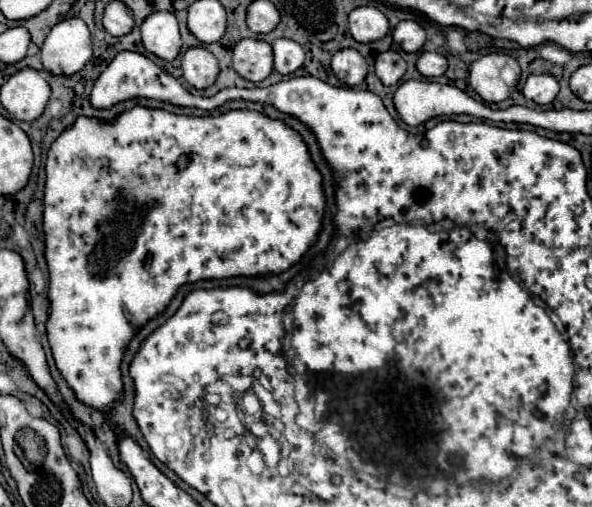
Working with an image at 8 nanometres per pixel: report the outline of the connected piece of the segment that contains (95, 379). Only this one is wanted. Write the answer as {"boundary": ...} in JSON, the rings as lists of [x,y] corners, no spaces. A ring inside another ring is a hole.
{"boundary":[[[136,106],[136,108],[132,108],[132,110],[130,110],[130,112],[124,112],[124,114],[120,114],[120,116],[118,116],[118,120],[116,120],[116,122],[114,122],[114,124],[104,124],[104,122],[100,122],[100,120],[96,120],[96,118],[84,118],[84,116],[80,116],[80,118],[78,118],[78,120],[76,120],[76,122],[74,122],[74,124],[72,124],[72,126],[70,126],[70,128],[68,128],[68,130],[64,130],[64,132],[62,132],[62,134],[60,134],[60,136],[58,136],[58,138],[56,138],[56,140],[54,140],[54,144],[52,144],[52,146],[50,146],[50,150],[48,150],[48,160],[46,160],[46,192],[44,192],[44,234],[46,234],[46,262],[48,262],[48,270],[50,270],[50,286],[48,286],[48,298],[50,298],[50,318],[48,318],[48,342],[50,342],[50,348],[52,348],[52,354],[54,354],[54,360],[56,360],[56,366],[58,366],[58,370],[60,370],[60,374],[62,374],[62,376],[64,376],[64,378],[66,378],[66,382],[68,382],[68,386],[70,386],[70,388],[72,388],[72,390],[74,390],[74,392],[76,392],[76,398],[78,398],[78,400],[80,400],[80,402],[84,402],[84,404],[88,404],[88,406],[92,406],[92,408],[96,408],[96,410],[102,410],[102,412],[108,412],[108,410],[110,410],[110,408],[112,408],[112,406],[114,406],[114,404],[116,404],[116,402],[120,402],[120,400],[122,400],[122,374],[120,374],[120,362],[122,362],[122,354],[124,354],[124,346],[126,346],[126,344],[128,344],[128,338],[132,338],[132,334],[134,334],[134,332],[136,332],[136,330],[138,330],[138,328],[140,328],[140,326],[142,326],[142,324],[146,324],[146,322],[148,322],[148,320],[150,320],[150,318],[154,318],[154,316],[156,316],[156,314],[160,314],[160,312],[162,312],[162,310],[164,310],[164,308],[166,308],[166,306],[168,306],[168,302],[170,302],[170,300],[172,300],[172,298],[174,298],[174,294],[176,294],[176,290],[178,290],[178,288],[180,288],[180,286],[182,286],[182,284],[184,284],[184,282],[198,282],[198,280],[210,280],[210,278],[228,278],[228,276],[238,276],[238,274],[240,274],[240,276],[260,276],[260,274],[278,274],[278,272],[284,272],[284,270],[288,270],[288,268],[290,268],[290,266],[292,266],[292,264],[296,264],[296,262],[298,262],[298,260],[300,260],[300,258],[302,258],[302,256],[304,256],[304,252],[306,252],[306,250],[308,250],[308,248],[310,248],[310,246],[312,246],[312,244],[314,244],[314,242],[316,242],[316,236],[318,236],[318,230],[320,230],[320,222],[322,222],[322,218],[324,218],[324,194],[322,194],[322,176],[320,176],[320,172],[318,172],[318,170],[316,170],[316,166],[314,166],[314,164],[312,164],[312,160],[310,160],[310,154],[308,154],[308,148],[306,148],[306,144],[304,144],[304,140],[302,140],[302,138],[300,138],[300,134],[298,134],[298,132],[296,132],[296,130],[292,130],[292,128],[288,128],[288,126],[286,126],[286,124],[284,124],[284,122],[280,122],[280,120],[272,120],[272,118],[268,118],[268,116],[264,116],[264,114],[258,114],[258,112],[252,112],[252,110],[232,110],[232,112],[226,112],[226,114],[220,114],[220,116],[206,116],[206,118],[192,118],[192,116],[176,116],[176,114],[170,114],[170,112],[166,112],[166,110],[150,110],[150,108],[144,108],[144,106]],[[178,154],[184,154],[184,164],[180,164],[180,162],[178,162],[178,158],[180,158],[180,156],[178,156]],[[110,204],[114,204],[114,206],[116,206],[116,212],[114,212],[114,216],[112,216],[112,218],[110,218],[110,220],[108,220],[108,214],[110,214],[110,212],[106,212],[106,210],[110,210]],[[104,248],[106,248],[106,252],[108,252],[108,254],[106,254],[106,252],[104,252],[104,254],[102,254],[102,268],[90,268],[90,258],[92,258],[92,260],[100,260],[100,250],[104,250]]]}

